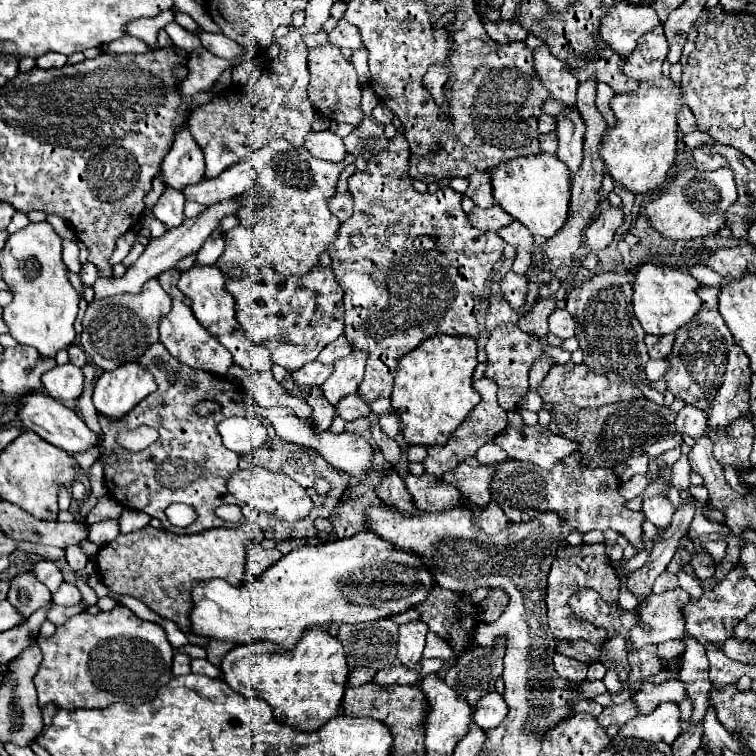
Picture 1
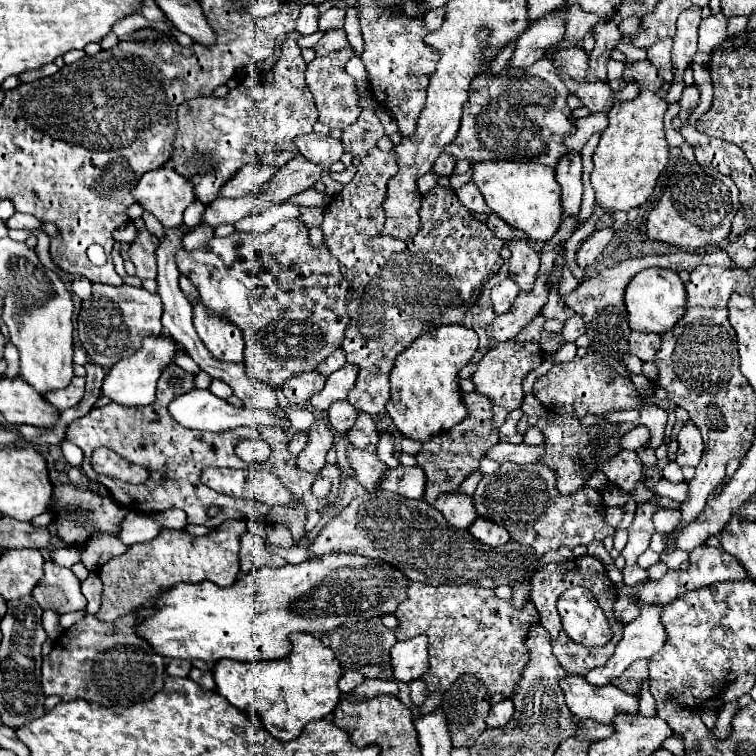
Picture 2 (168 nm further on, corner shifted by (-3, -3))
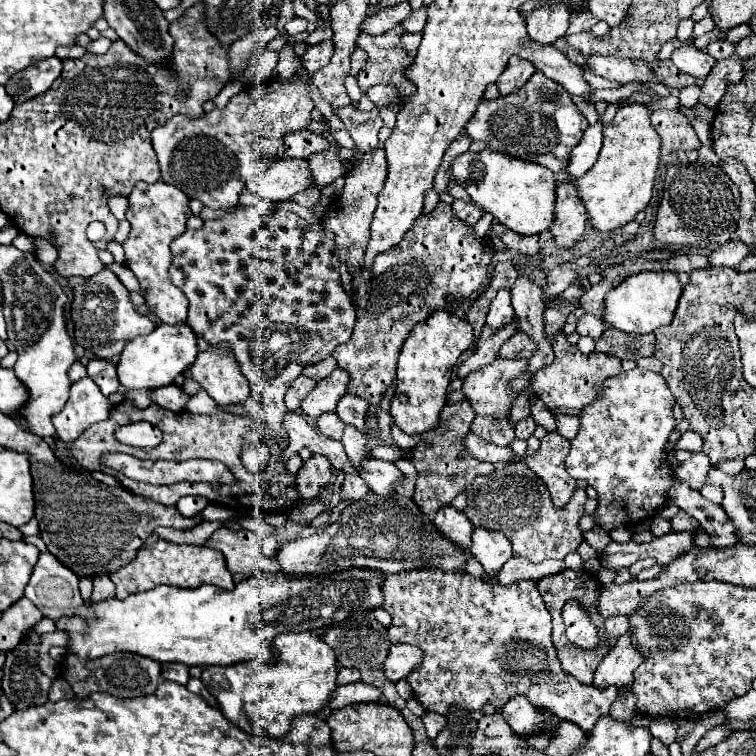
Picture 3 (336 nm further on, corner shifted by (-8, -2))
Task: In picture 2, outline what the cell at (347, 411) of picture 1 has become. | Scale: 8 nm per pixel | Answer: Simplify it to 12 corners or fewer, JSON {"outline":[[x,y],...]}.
{"outline":[[349,401],[327,409],[329,425],[347,433],[355,427],[359,411]]}

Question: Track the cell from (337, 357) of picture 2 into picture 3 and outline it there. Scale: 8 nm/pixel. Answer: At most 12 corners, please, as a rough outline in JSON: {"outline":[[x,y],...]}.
{"outline":[[334,356],[314,366],[306,366],[302,374],[318,382],[336,370]]}

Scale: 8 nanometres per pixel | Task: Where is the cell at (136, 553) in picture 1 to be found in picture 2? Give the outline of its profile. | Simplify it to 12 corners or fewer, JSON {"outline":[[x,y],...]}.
{"outline":[[247,521],[161,531],[99,569],[111,621],[181,581],[235,583]]}

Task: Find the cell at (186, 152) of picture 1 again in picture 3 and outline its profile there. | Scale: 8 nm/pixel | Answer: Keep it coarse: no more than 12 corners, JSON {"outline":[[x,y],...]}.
{"outline":[[136,182],[124,264],[164,324],[186,322],[170,242],[192,216],[176,186]]}

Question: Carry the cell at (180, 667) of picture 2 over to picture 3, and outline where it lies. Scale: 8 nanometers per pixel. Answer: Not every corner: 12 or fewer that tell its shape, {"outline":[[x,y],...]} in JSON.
{"outline":[[162,666],[162,678],[186,686],[188,666]]}

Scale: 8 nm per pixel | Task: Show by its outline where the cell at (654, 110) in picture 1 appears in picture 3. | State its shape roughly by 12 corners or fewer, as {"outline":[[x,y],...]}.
{"outline":[[644,104],[604,124],[598,162],[576,180],[592,228],[648,206],[660,136]]}

